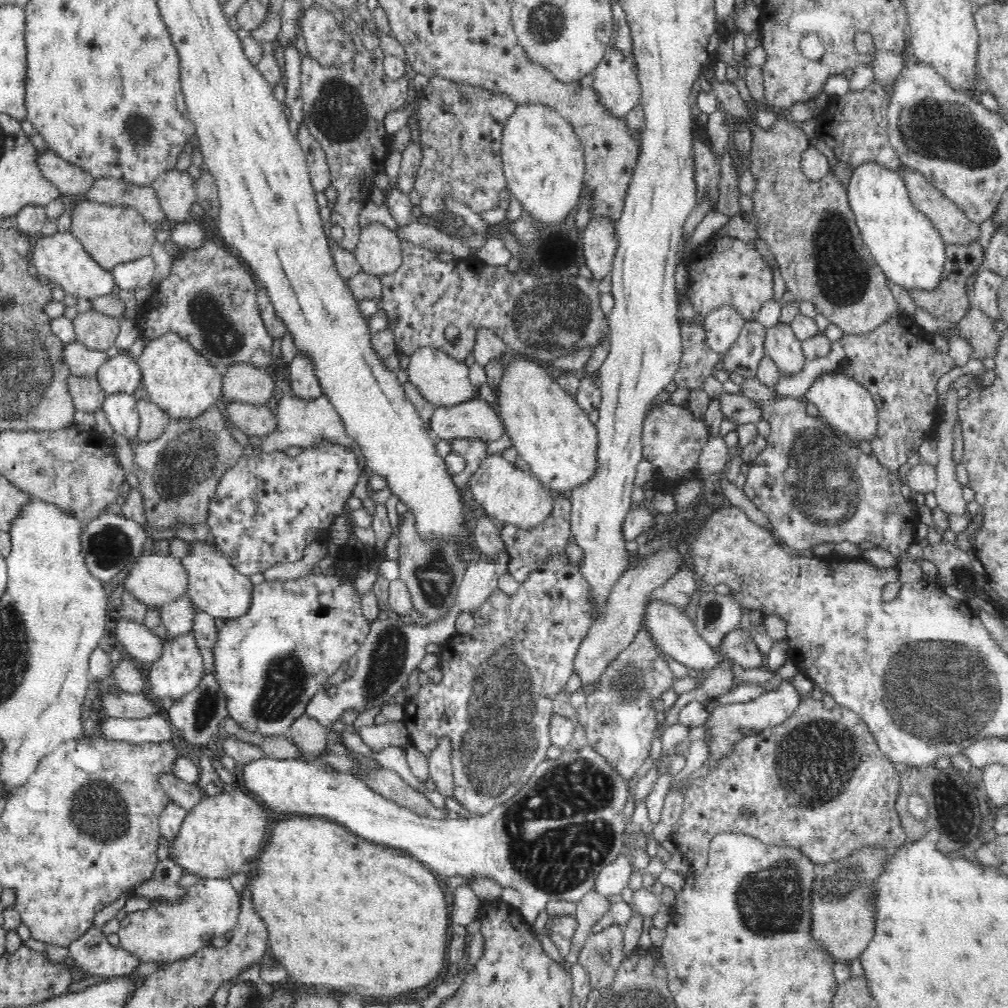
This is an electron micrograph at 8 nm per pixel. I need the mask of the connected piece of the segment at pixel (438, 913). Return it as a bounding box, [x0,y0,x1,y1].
[251,818,450,1003]

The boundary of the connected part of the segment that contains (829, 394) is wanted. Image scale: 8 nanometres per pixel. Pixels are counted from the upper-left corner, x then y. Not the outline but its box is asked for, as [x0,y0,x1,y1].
[801,367,876,441]

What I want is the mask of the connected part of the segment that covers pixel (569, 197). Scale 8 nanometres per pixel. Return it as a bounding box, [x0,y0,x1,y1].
[499,102,584,224]

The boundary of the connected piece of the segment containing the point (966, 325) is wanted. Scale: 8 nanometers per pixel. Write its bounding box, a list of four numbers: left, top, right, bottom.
[956,304,1001,360]

